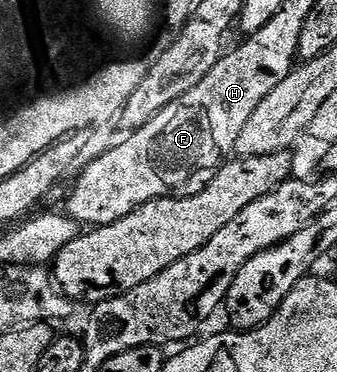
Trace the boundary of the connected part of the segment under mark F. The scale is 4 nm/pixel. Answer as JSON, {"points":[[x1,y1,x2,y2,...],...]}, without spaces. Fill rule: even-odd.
{"points":[[198,85,192,87,188,95,180,95,176,103,168,103,164,111,155,115,152,123,129,134,125,138,127,141,122,141,115,149,100,154,79,175,78,182,64,206,68,216,82,227,97,227,116,223,116,219,124,219,124,215,136,211,149,201,158,201,161,197,191,197,204,191,204,187,208,187,208,183,218,172,224,154,218,141,214,141,214,125,210,125,210,117,206,117,206,109,198,105,198,97,194,97,194,93,198,93]]}

